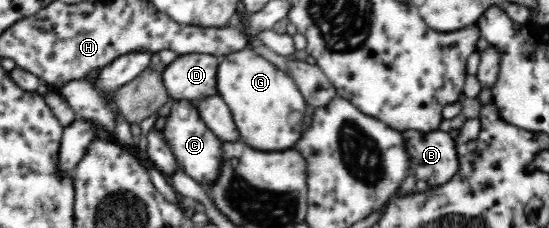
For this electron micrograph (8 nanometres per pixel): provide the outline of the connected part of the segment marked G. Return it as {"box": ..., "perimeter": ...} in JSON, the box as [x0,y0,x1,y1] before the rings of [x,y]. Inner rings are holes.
{"box":[217,39,305,151],"perimeter":[[[248,39],[249,47],[221,58],[217,70],[217,91],[231,107],[243,144],[263,151],[283,151],[293,147],[303,127],[295,127],[303,121],[305,105],[302,93],[289,74],[284,55],[271,51],[268,46]]]}

